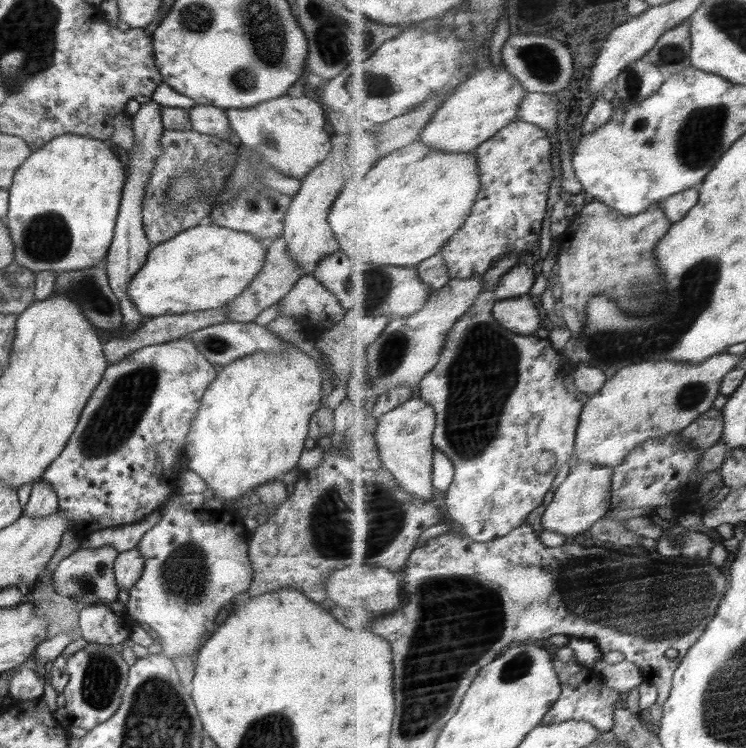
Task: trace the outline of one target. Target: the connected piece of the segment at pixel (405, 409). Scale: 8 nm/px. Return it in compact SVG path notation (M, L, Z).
M412 398L398 408L384 414L374 422L371 430L377 435L381 447L382 462L390 469L398 484L414 494L416 498L432 503L437 499L437 488L434 484L434 455L437 429L437 410L424 398Z

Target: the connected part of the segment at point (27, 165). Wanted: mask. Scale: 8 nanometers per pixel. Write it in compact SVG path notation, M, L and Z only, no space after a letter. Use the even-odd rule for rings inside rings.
M62 134L51 138L45 145L42 145L40 149L32 151L32 153L28 155L28 158L26 158L26 161L16 169L14 180L11 182L10 188L7 190L9 193L9 202L5 226L8 228L10 238L12 238L12 244L14 244L13 261L15 264L27 268L30 272L34 273L46 272L48 270L50 270L50 272L63 273L64 271L82 270L102 265L109 252L109 246L113 239L125 180L124 164L122 164L115 149L111 148L106 141L98 140L90 136Z

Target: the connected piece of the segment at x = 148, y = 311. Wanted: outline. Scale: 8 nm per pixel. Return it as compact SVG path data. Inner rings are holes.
M205 222L174 235L166 242L152 245L146 263L138 270L138 274L134 274L132 282L128 284L126 294L130 296L132 304L136 304L136 310L142 316L182 314L226 307L232 299L238 297L238 294L250 286L250 282L254 281L254 275L262 269L266 245L258 238L254 238L252 234L221 228Z

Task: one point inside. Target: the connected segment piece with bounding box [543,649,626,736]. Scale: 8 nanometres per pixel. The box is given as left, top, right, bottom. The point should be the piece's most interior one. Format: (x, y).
(585, 697)

